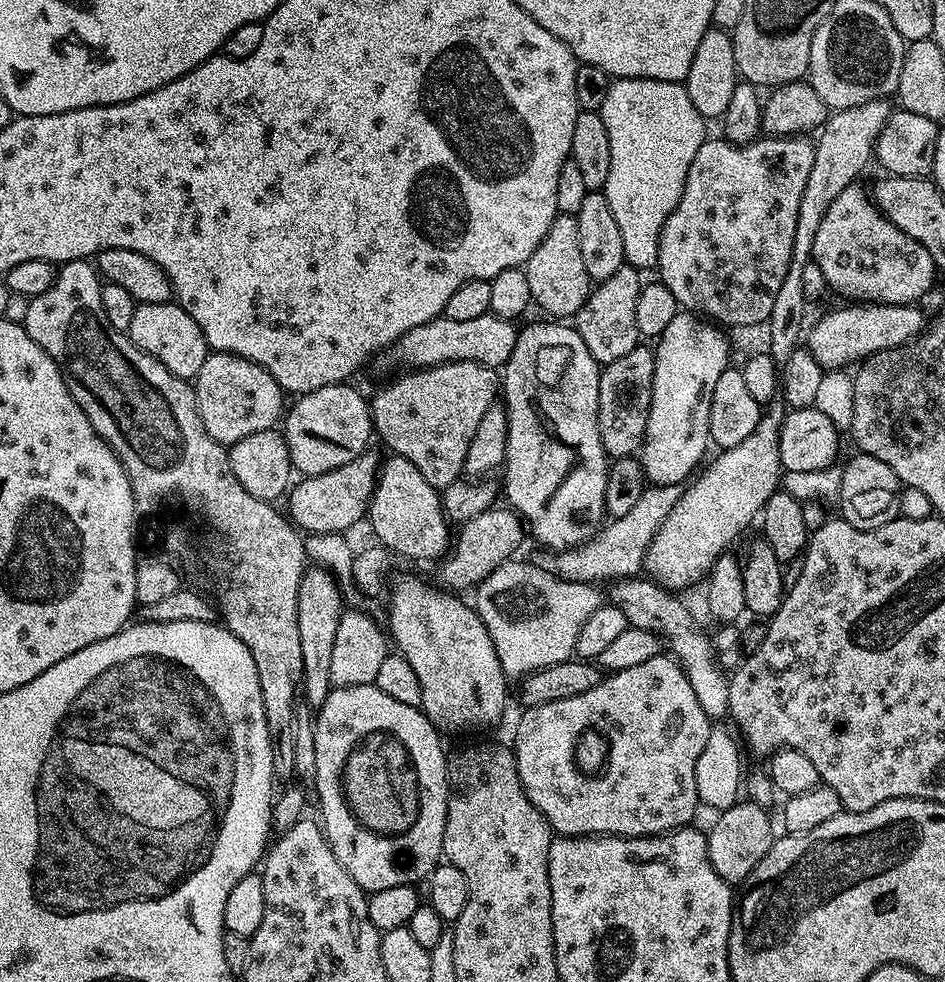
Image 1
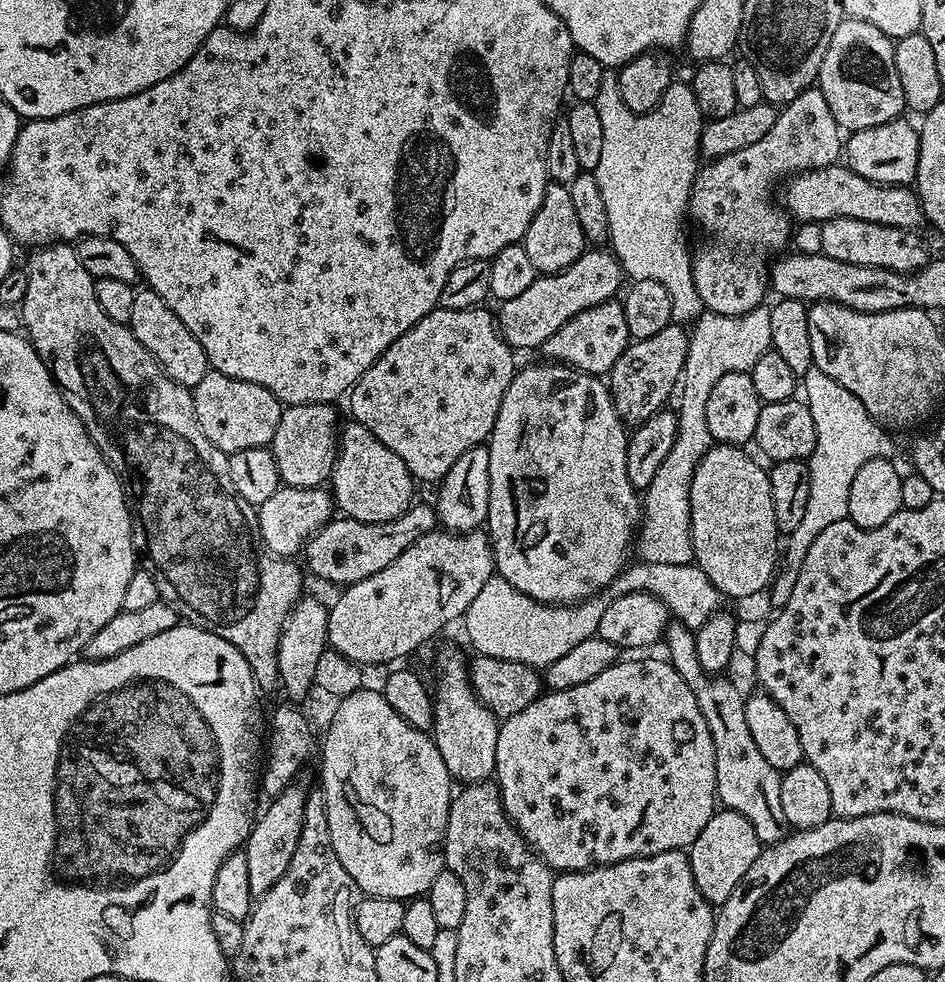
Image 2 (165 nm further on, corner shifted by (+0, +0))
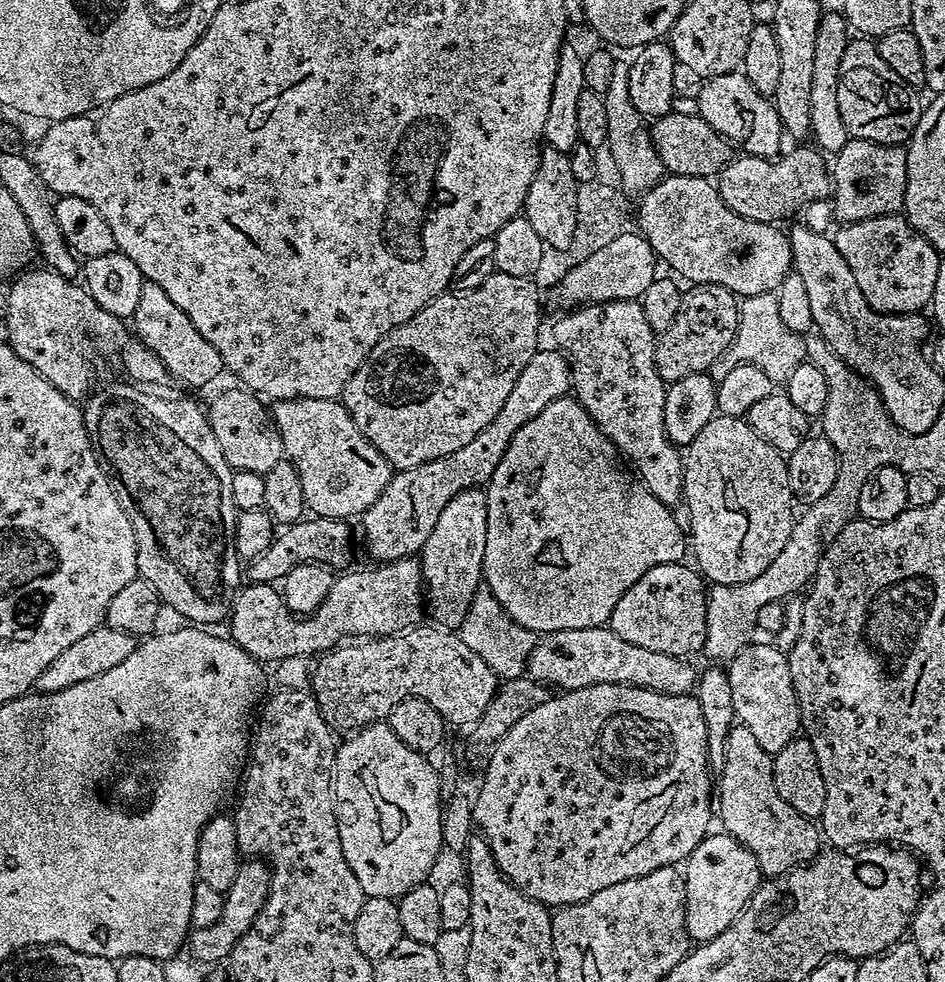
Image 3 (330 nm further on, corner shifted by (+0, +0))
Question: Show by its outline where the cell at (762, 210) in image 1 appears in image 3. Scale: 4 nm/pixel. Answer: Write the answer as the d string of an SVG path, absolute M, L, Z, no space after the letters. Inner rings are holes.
M825 11L821 15L820 25L814 38L814 68L812 70L812 81L810 82L810 100L808 102L808 130L811 139L816 139L814 141L815 147L825 153L829 152L828 154L839 152L840 147L850 138L846 126L842 122L842 114L838 114L838 94L836 93L838 66L849 39L850 29L848 21L844 19L843 15L839 11Z

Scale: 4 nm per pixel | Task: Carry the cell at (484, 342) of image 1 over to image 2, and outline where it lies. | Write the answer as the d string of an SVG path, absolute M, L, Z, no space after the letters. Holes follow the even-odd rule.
M586 250L566 270L537 275L536 280L530 282L530 287L518 294L518 298L503 301L499 305L500 312L498 311L500 336L513 350L539 349L546 338L550 338L554 330L566 326L566 322L570 322L574 314L582 314L582 310L590 306L598 306L613 299L621 291L625 280L624 269L611 251Z

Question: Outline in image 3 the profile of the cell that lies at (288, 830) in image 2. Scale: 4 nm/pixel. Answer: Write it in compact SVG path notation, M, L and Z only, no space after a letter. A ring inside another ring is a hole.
M260 858L245 859L238 866L234 874L234 882L228 887L227 892L223 893L224 905L222 914L212 926L205 928L192 928L186 937L186 952L193 956L200 964L216 964L227 961L230 950L234 950L234 942L246 934L258 916L258 910L262 908L268 897L268 890L272 874L269 865Z

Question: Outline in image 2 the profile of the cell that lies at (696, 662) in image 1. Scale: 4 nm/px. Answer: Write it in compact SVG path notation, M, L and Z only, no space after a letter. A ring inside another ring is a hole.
M679 622L669 623L667 644L671 666L678 670L678 674L690 686L714 742L716 794L719 803L727 811L742 814L742 818L746 818L746 822L754 826L754 834L758 834L761 845L782 842L790 835L790 829L786 822L786 813L782 811L781 773L776 772L774 766L766 762L766 758L762 758L762 753L754 743L750 726L746 722L745 693L740 693L730 681L724 680L728 678L723 675L710 675L702 670L702 662L698 662L696 634L693 629Z

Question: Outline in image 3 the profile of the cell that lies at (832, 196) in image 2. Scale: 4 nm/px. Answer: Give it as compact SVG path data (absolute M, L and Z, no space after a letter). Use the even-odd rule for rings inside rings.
M796 146L793 152L788 152L783 156L783 154L777 155L775 158L769 158L766 156L750 156L747 154L737 155L735 158L729 160L728 164L724 168L721 168L718 175L714 180L714 187L720 192L720 197L722 202L726 202L726 206L730 206L730 210L734 210L734 214L738 214L742 218L750 218L751 220L757 220L758 222L780 222L783 216L788 216L791 214L799 213L800 209L804 207L806 202L811 200L823 200L829 195L830 192L830 172L826 167L826 160L824 164L825 157L821 155L815 147L809 146L809 148L800 148L804 146Z

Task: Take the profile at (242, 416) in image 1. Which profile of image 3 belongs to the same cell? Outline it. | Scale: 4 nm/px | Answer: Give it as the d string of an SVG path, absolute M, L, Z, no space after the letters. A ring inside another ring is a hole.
M243 387L228 388L220 392L206 404L208 428L212 431L212 440L221 461L229 464L229 469L238 472L269 472L282 458L278 447L278 437L269 409L261 397Z

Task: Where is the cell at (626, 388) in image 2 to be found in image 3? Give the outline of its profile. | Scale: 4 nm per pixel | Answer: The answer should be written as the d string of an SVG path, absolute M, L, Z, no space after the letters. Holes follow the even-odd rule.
M713 284L691 285L681 295L678 314L654 344L656 373L665 382L686 378L686 374L708 372L716 359L729 347L739 320L738 297Z

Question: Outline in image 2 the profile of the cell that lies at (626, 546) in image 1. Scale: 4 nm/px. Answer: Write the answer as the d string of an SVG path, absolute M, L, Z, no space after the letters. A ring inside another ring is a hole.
M760 305L746 315L718 315L717 312L705 311L691 327L688 339L687 358L684 363L684 373L680 379L680 408L676 413L679 418L678 434L675 436L674 446L670 453L659 466L654 474L650 486L644 490L642 496L641 525L638 529L636 539L637 556L643 563L657 564L669 563L671 565L686 565L693 563L695 552L693 550L692 523L690 522L690 483L693 481L694 470L705 454L713 447L714 441L708 428L706 419L707 401L714 385L726 373L738 373L751 371L754 363L762 354L771 349L772 339L770 338L770 314L767 305Z

